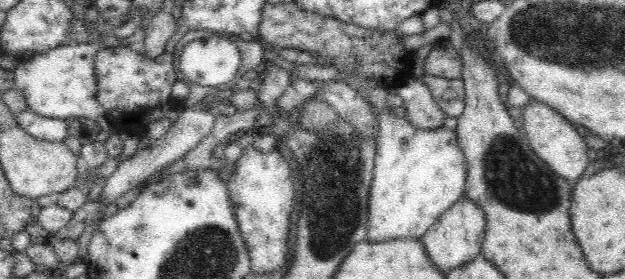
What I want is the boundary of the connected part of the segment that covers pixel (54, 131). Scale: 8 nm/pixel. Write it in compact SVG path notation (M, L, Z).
M30 108L16 114L18 124L27 135L46 143L65 143L69 137L65 119L52 119L38 115Z

